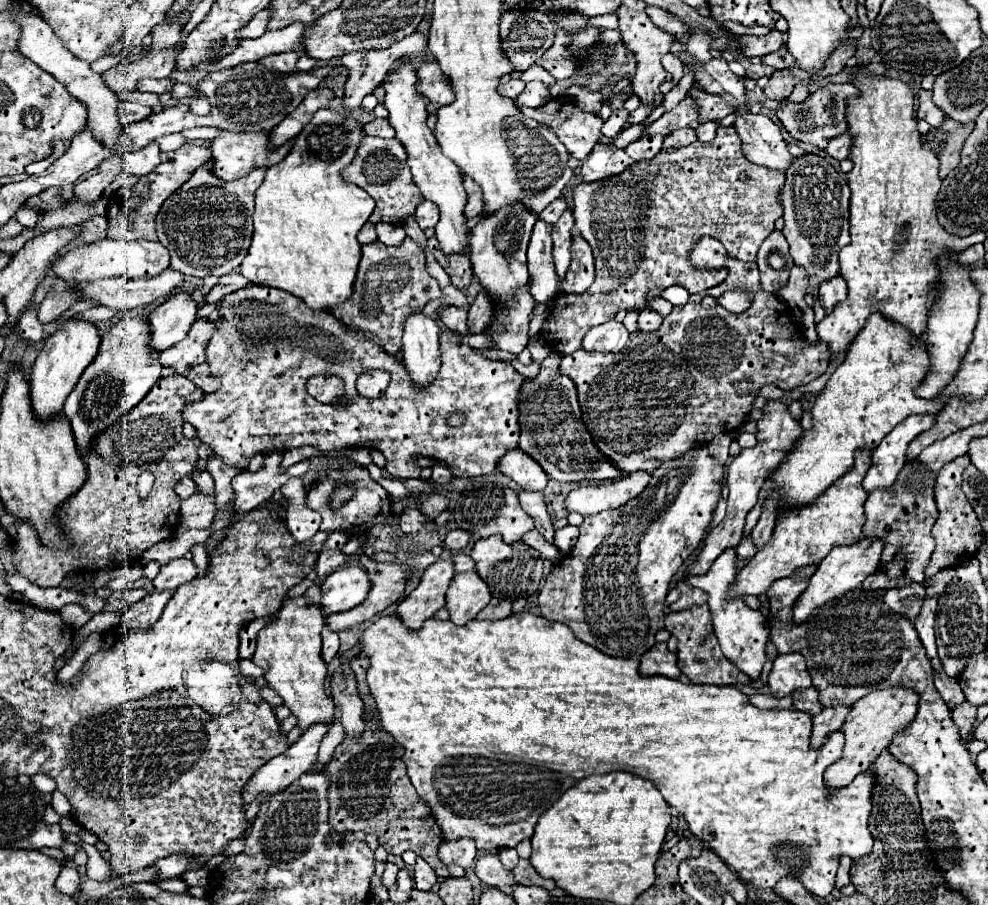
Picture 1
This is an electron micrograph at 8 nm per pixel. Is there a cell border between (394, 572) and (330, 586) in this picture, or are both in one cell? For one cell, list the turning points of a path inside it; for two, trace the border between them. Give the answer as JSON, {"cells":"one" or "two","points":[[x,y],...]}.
{"cells":"two","points":[[328,615],[349,611],[366,600],[372,588],[372,582],[368,572],[360,565]]}

